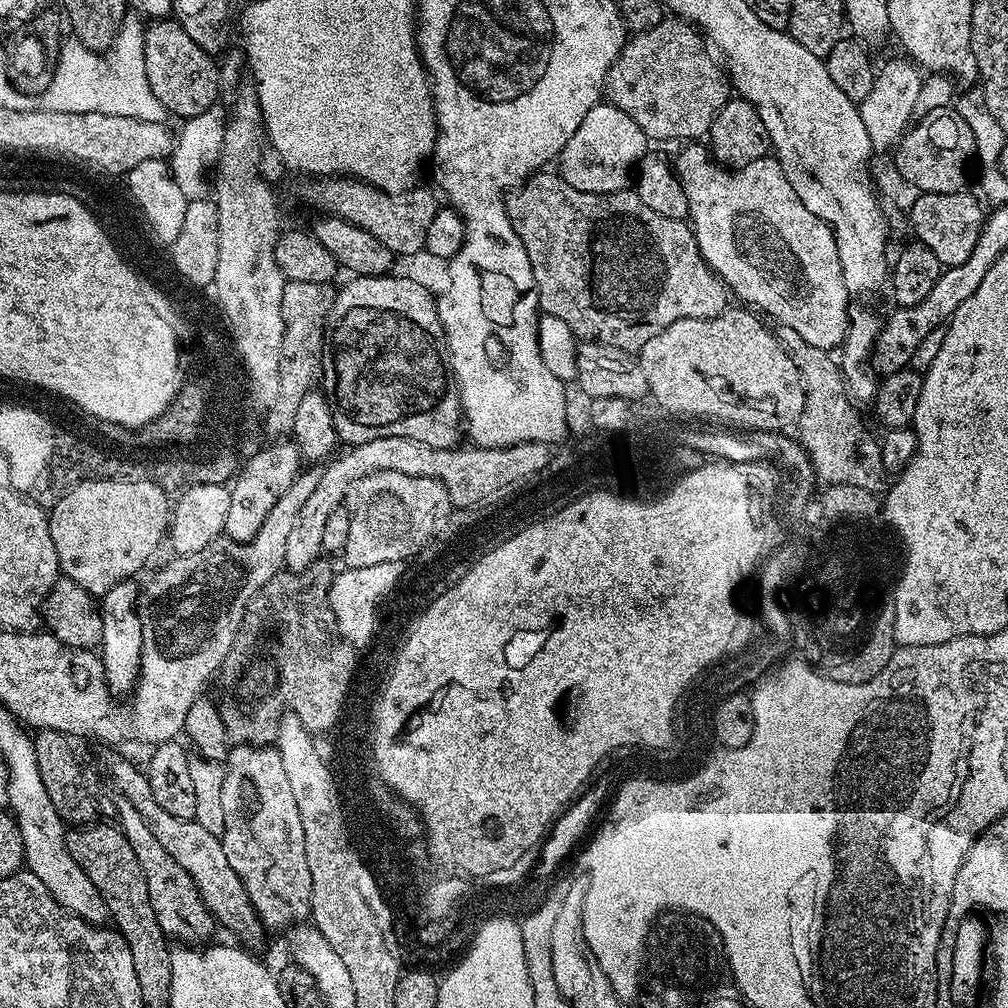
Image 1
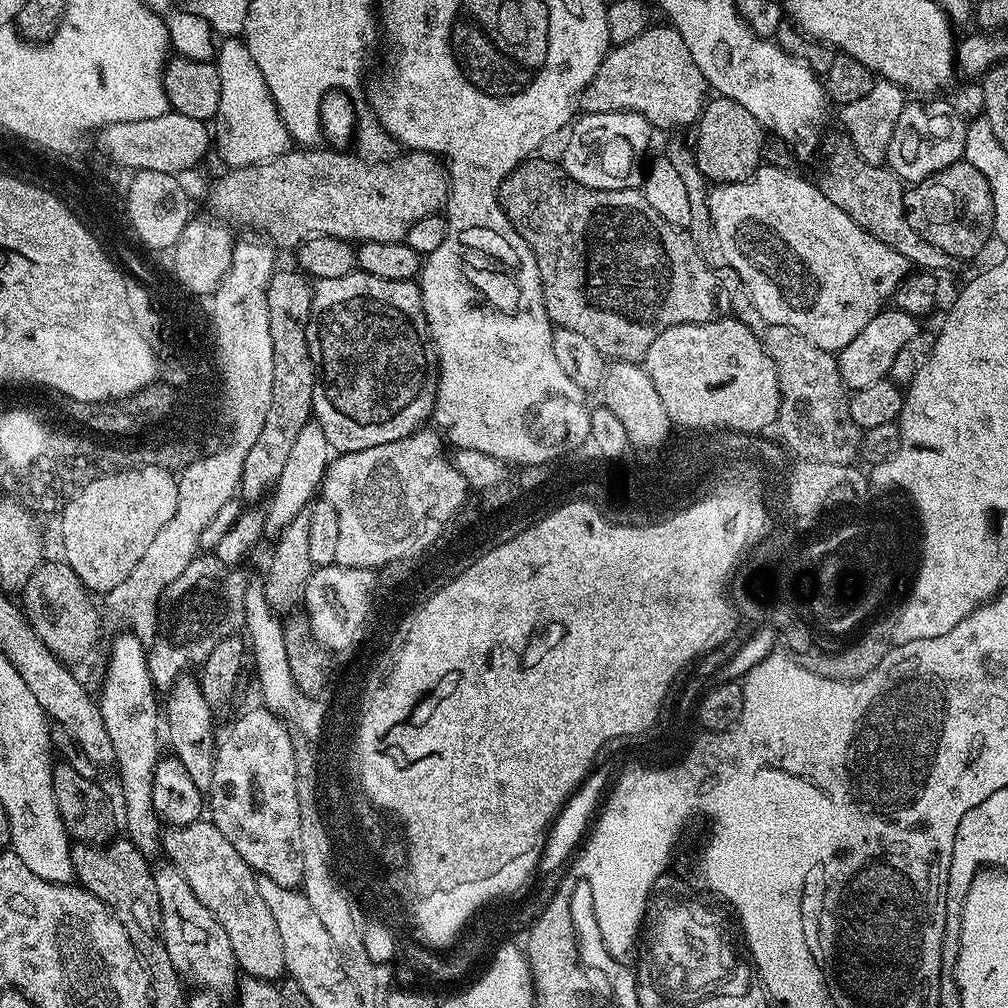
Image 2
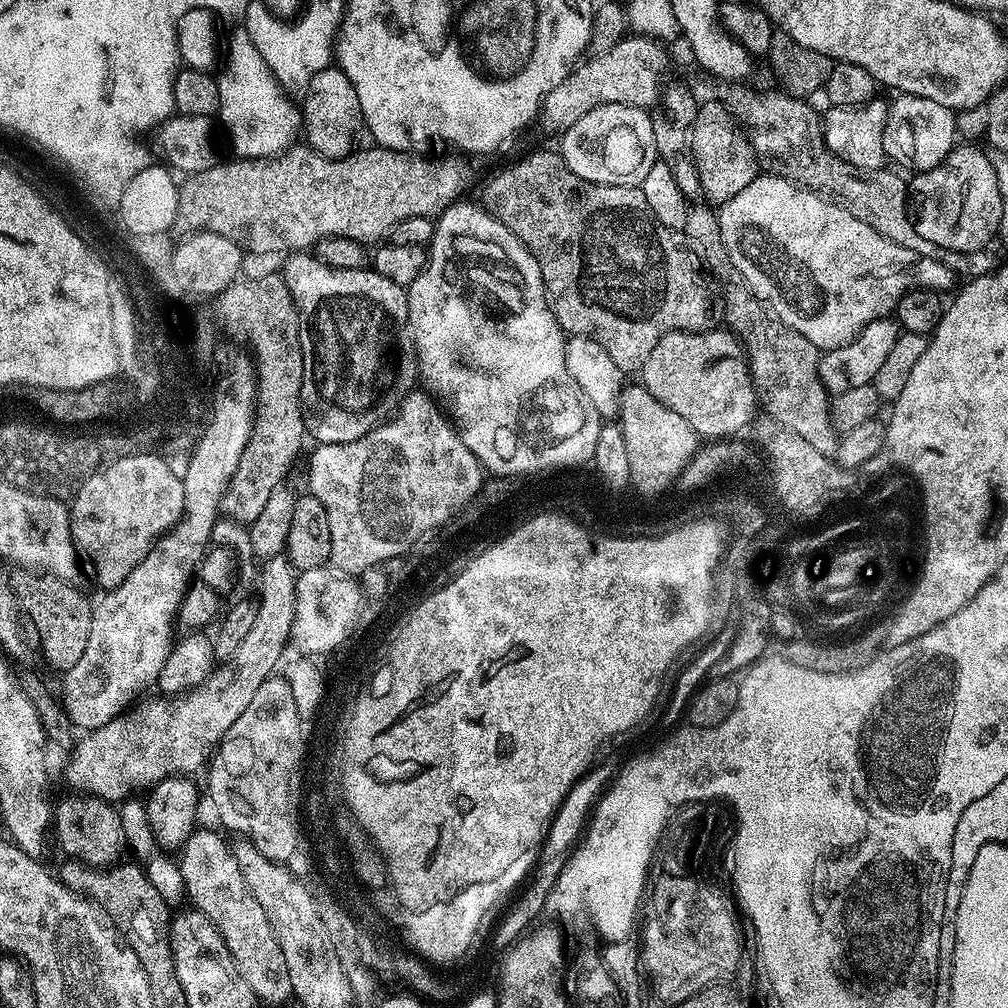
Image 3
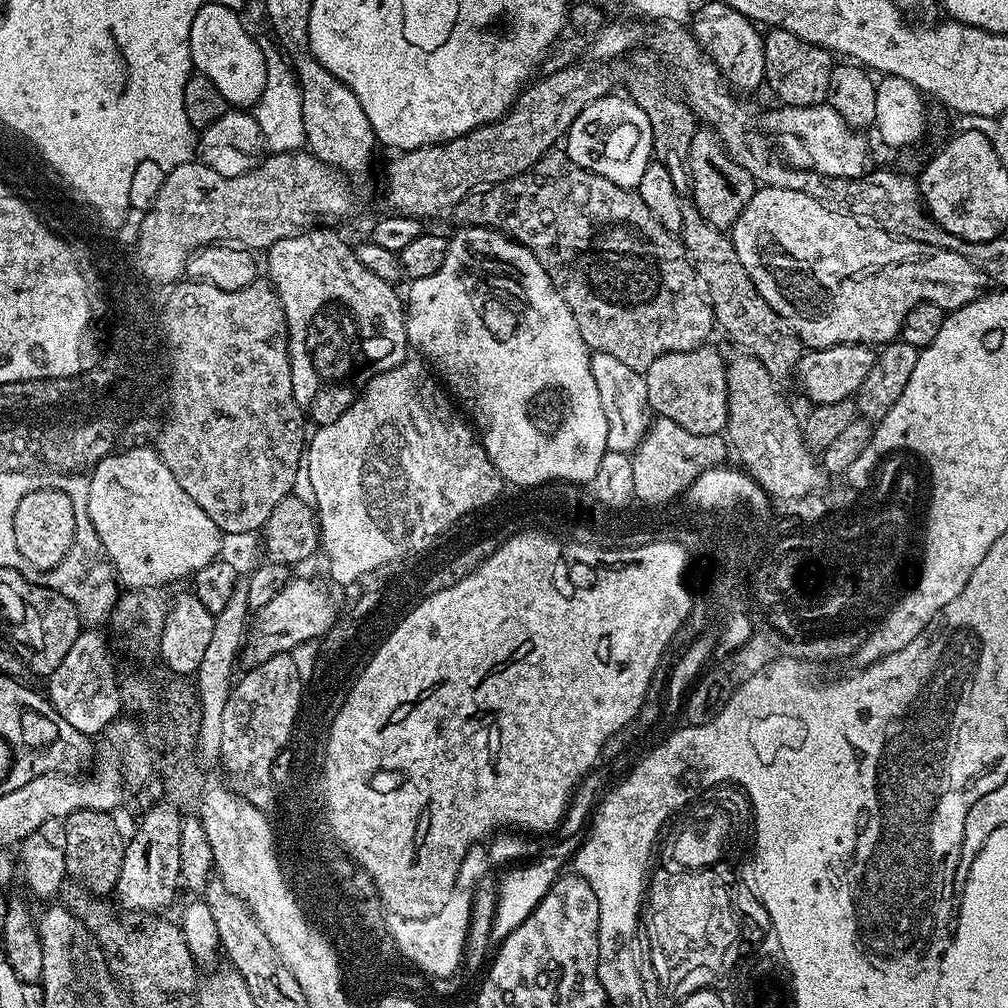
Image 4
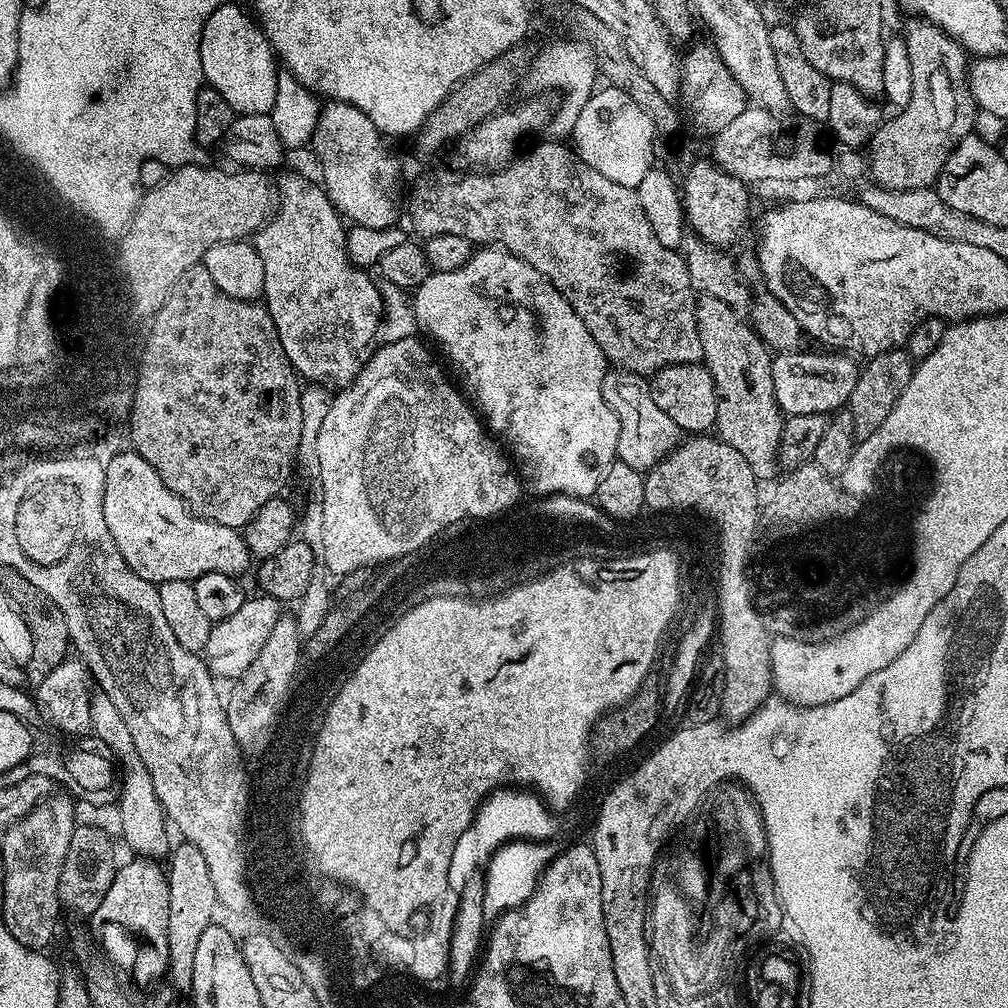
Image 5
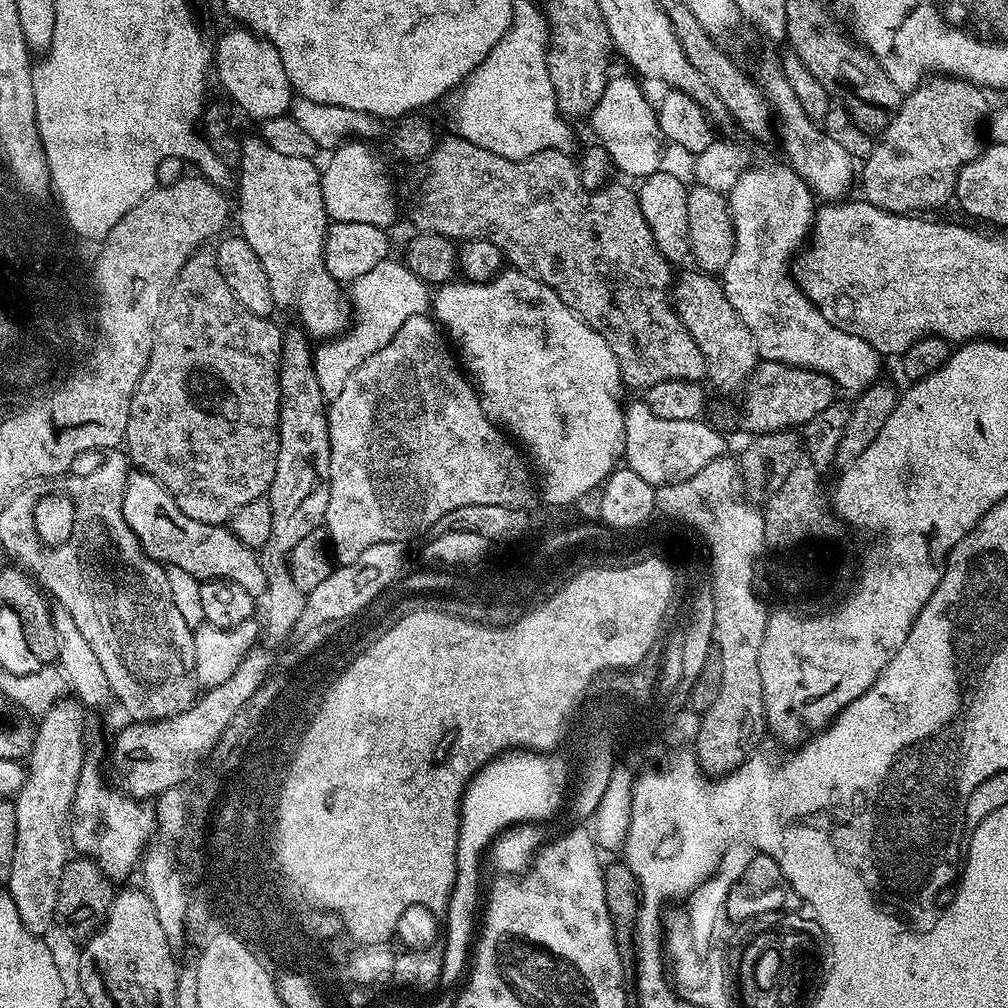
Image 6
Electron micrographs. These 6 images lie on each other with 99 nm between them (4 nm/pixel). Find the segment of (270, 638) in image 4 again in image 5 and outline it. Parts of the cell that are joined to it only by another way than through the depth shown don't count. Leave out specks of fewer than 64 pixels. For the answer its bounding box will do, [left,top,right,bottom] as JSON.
[202,594,282,682]

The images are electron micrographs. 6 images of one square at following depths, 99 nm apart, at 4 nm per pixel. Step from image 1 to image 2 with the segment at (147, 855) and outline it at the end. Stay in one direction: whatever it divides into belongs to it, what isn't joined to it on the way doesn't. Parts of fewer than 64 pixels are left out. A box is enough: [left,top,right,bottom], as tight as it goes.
[154,862,238,993]

